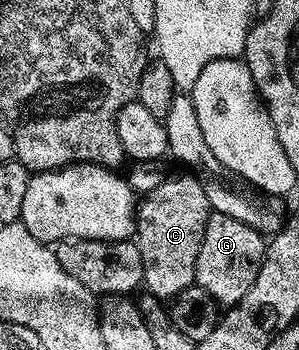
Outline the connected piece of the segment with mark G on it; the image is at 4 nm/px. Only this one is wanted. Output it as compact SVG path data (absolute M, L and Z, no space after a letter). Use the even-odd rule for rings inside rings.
M211 214L204 229L200 253L196 257L195 284L203 287L218 302L219 308L235 307L240 297L244 297L244 293L252 289L256 273L260 273L262 258L266 255L266 244L263 232L255 227L244 225L244 221L236 221L236 217Z

